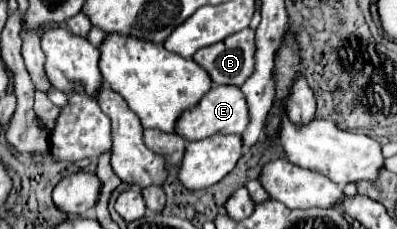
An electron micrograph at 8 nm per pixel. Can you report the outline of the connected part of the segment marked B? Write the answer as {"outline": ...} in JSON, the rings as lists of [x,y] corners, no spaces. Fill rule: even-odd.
{"outline":[[[247,27],[243,31],[231,33],[227,39],[211,45],[211,47],[203,47],[193,55],[193,61],[197,65],[201,65],[213,79],[213,83],[217,85],[235,85],[241,87],[255,71],[255,29]]]}

